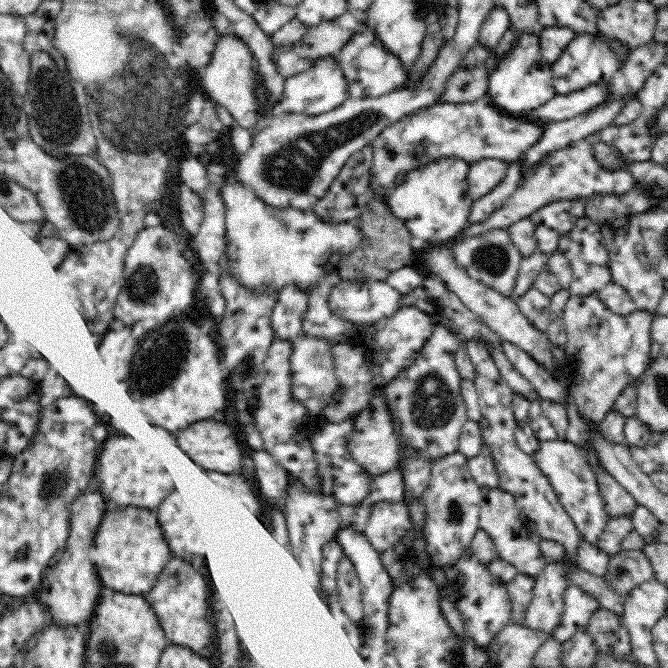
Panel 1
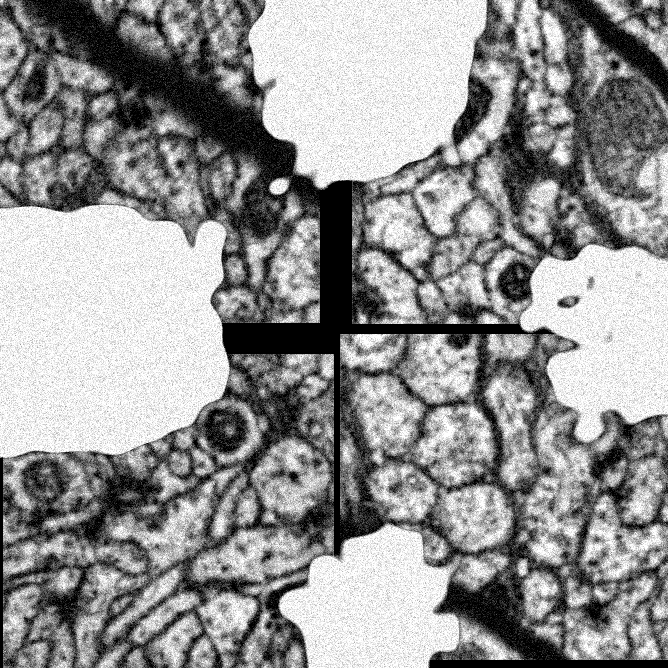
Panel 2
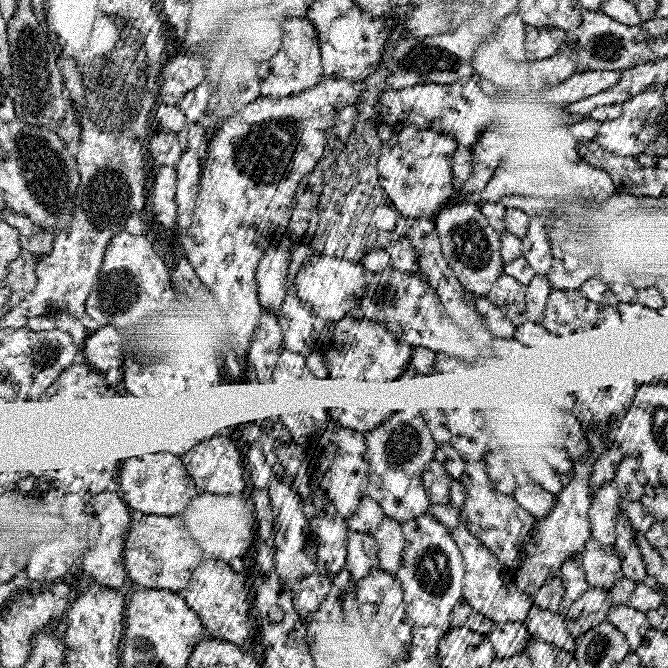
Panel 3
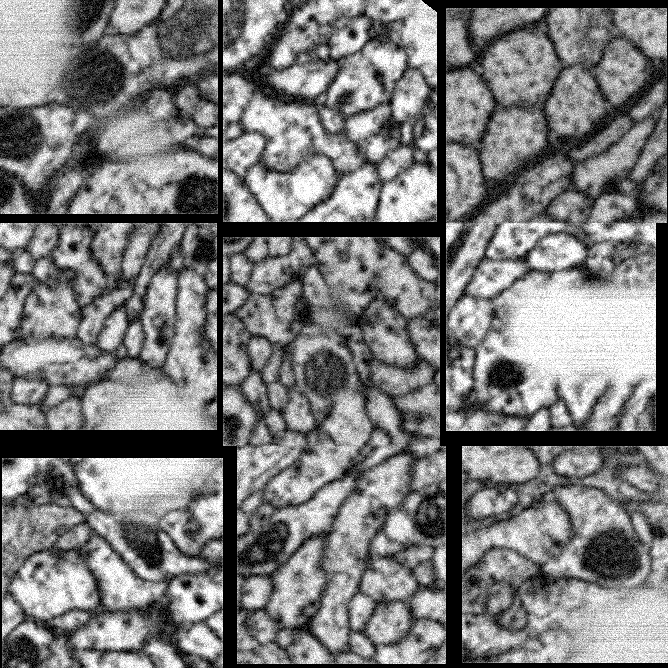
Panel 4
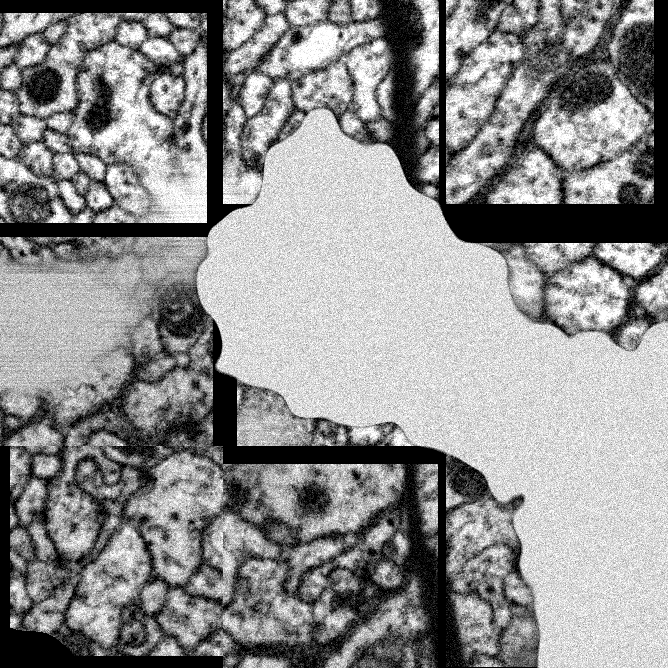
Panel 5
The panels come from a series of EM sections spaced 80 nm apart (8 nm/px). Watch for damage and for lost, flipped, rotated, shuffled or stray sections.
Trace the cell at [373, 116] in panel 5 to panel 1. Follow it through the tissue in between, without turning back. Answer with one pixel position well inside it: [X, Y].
[516, 537]

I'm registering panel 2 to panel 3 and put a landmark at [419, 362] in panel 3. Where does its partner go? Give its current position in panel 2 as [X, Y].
[246, 271]

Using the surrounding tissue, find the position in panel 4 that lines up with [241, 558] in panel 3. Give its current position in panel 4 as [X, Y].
[555, 136]

